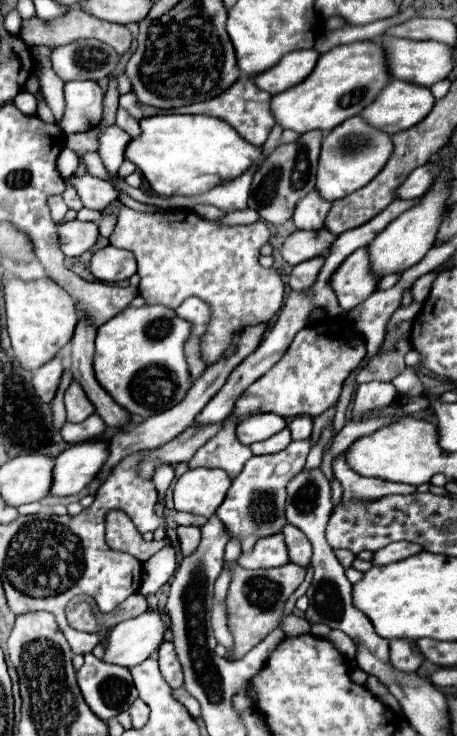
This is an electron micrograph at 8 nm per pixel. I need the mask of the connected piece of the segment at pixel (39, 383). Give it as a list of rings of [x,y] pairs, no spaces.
[[[55,356],[53,360],[49,360],[49,362],[43,364],[39,370],[33,372],[35,396],[39,396],[41,402],[49,404],[49,402],[53,400],[61,374],[63,374],[63,362],[61,362],[59,356]]]

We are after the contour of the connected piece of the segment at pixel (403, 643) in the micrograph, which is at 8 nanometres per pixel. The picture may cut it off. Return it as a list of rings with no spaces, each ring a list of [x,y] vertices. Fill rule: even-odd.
[[[393,640],[389,648],[389,658],[399,672],[417,672],[417,668],[423,662],[421,656],[411,652],[409,640]]]

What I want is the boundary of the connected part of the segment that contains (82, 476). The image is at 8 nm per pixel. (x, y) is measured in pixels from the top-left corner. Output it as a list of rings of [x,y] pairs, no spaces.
[[[101,440],[81,442],[55,458],[51,496],[79,494],[103,468],[107,458],[107,444]]]

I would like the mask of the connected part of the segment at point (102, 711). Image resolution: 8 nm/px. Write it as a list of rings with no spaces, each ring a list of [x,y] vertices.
[[[85,654],[85,664],[77,672],[77,684],[85,696],[85,702],[101,720],[109,720],[119,712],[125,712],[137,698],[137,690],[129,668],[107,664],[103,660],[97,660],[93,654]]]

